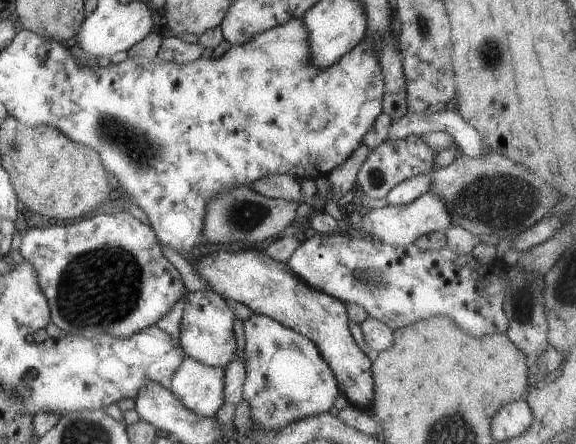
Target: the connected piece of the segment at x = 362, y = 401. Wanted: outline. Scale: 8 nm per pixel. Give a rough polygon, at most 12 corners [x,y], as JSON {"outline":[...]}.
{"outline":[[220,249],[193,269],[313,342],[340,394],[369,411],[371,360],[345,303],[258,249]]}

